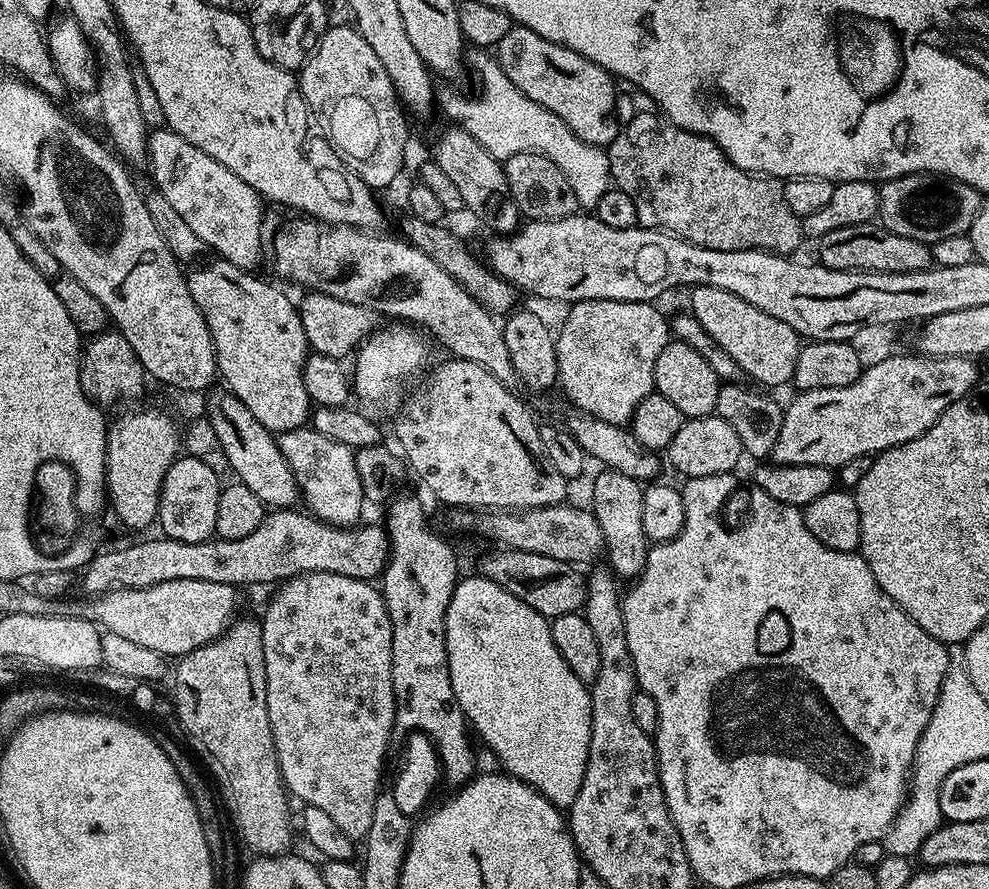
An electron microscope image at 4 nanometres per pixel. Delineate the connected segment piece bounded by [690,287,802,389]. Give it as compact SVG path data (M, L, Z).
M693 287L691 292L692 315L698 318L698 322L702 322L706 334L710 334L710 338L714 338L714 342L718 342L718 346L722 346L722 350L726 350L734 362L738 362L745 377L753 376L757 385L769 389L779 384L787 385L791 381L802 340L789 324L758 310L758 306L750 306L750 302L726 290Z

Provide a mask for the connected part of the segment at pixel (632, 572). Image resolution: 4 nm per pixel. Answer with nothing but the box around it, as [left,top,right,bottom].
[590,470,650,578]

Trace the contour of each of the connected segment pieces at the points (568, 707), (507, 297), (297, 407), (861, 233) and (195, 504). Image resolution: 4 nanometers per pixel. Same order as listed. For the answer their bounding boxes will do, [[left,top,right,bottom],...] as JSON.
[[446,574,592,810],[399,214,517,314],[186,258,310,434],[819,223,933,272],[158,454,222,542]]

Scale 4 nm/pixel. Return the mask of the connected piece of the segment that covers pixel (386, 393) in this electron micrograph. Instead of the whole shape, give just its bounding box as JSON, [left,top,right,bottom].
[350,322,429,418]

